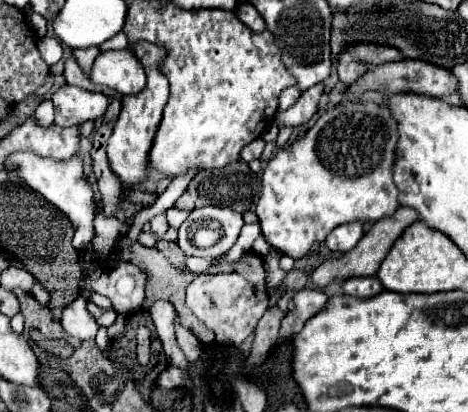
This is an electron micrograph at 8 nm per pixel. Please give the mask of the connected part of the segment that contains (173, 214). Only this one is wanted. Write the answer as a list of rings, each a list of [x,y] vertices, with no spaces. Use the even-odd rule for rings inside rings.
[[[172,207],[172,209],[164,211],[164,215],[166,215],[166,221],[170,223],[170,227],[178,229],[178,227],[180,227],[180,225],[186,221],[186,217],[188,217],[188,211],[178,211],[176,207]]]

